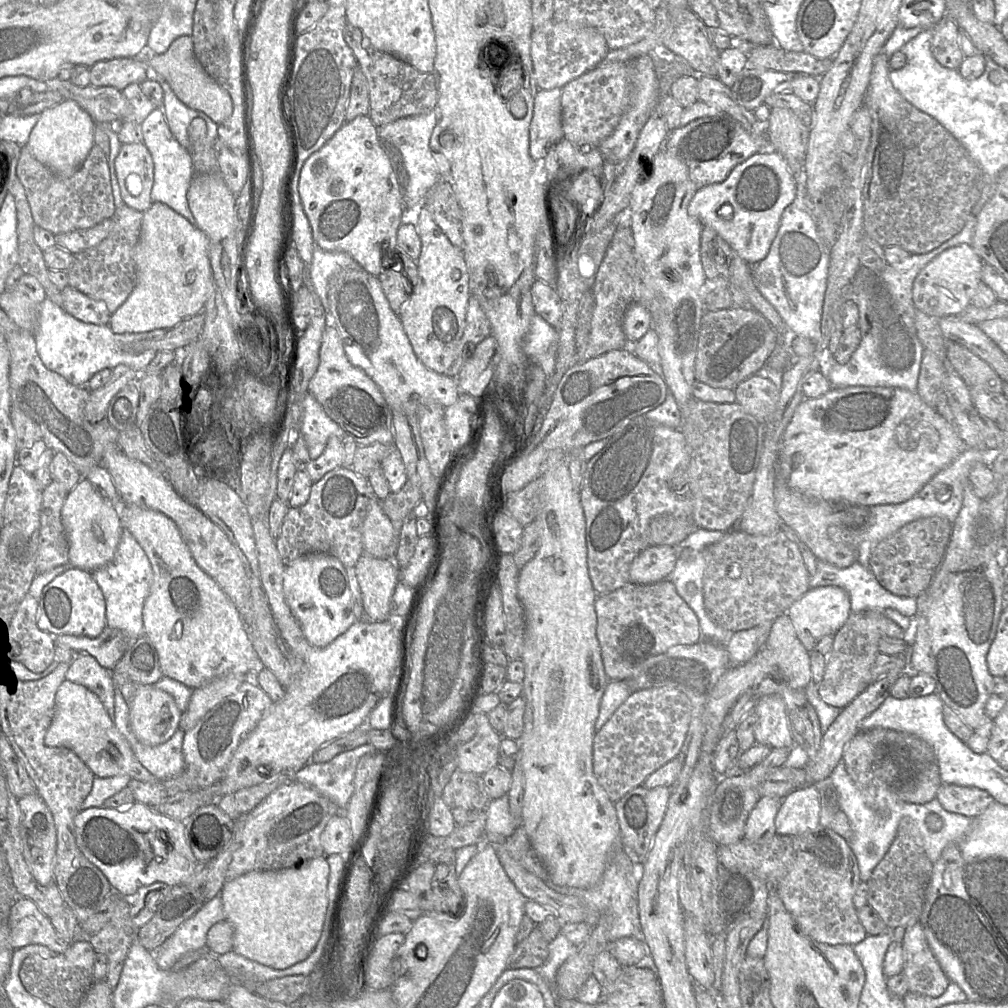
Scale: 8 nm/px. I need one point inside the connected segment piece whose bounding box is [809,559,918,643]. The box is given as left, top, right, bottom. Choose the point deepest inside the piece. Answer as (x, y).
(865, 592)

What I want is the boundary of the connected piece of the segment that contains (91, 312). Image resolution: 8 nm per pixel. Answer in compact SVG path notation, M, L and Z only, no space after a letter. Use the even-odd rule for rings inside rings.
M71 286L61 290L62 308L76 319L97 325L109 324L111 313L103 301L93 299Z

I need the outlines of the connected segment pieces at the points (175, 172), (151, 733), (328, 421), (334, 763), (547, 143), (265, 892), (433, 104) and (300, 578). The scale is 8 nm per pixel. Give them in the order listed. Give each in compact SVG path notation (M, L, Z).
M161 107L155 109L142 122L143 143L148 148L154 163L154 180L151 189L152 202L162 202L196 226L196 220L189 208L187 192L194 168L190 153L171 132Z
M138 685L129 707L129 725L143 744L165 743L179 729L182 712L174 698L153 685Z
M310 394L303 400L301 435L304 438L310 460L318 458L331 436L343 438L345 431L332 420L321 404Z
M364 744L338 754L324 763L308 763L296 772L295 780L322 793L345 811L355 791L354 777L359 760L378 750L372 744Z
M561 88L539 90L534 98L533 117L529 127L529 153L536 160L543 160L548 149L564 137L561 118Z
M323 855L290 868L251 871L225 882L220 896L225 919L234 928L232 951L276 969L305 960L322 934L329 875L330 866Z
M347 23L345 41L366 76L370 96L369 117L379 128L401 118L437 111L438 91L434 73L423 73L398 57L374 48L363 32Z
M309 553L298 557L285 567L283 591L306 640L314 647L325 648L356 622L346 569L335 556Z

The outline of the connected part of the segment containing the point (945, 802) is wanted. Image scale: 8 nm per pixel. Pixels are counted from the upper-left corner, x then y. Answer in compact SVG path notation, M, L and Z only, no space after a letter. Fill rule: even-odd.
M941 784L936 798L946 811L969 818L979 816L994 802L984 790L946 784Z

